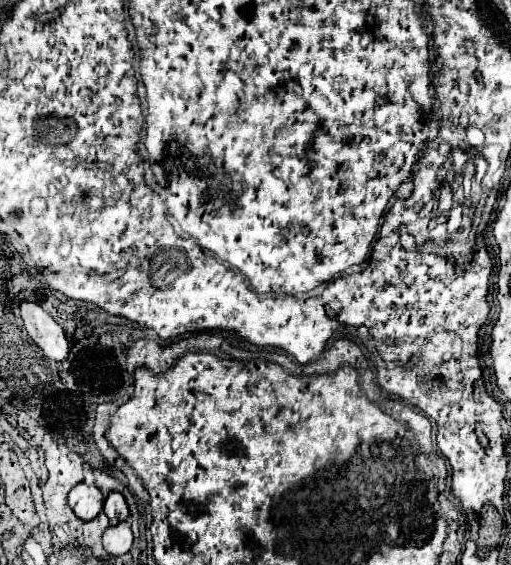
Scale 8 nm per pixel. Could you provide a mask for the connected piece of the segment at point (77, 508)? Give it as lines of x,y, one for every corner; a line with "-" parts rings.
78,484
68,494
68,506
72,508
72,512
78,518
90,520
90,518
96,518
102,512
104,496
102,496
102,492
96,486

